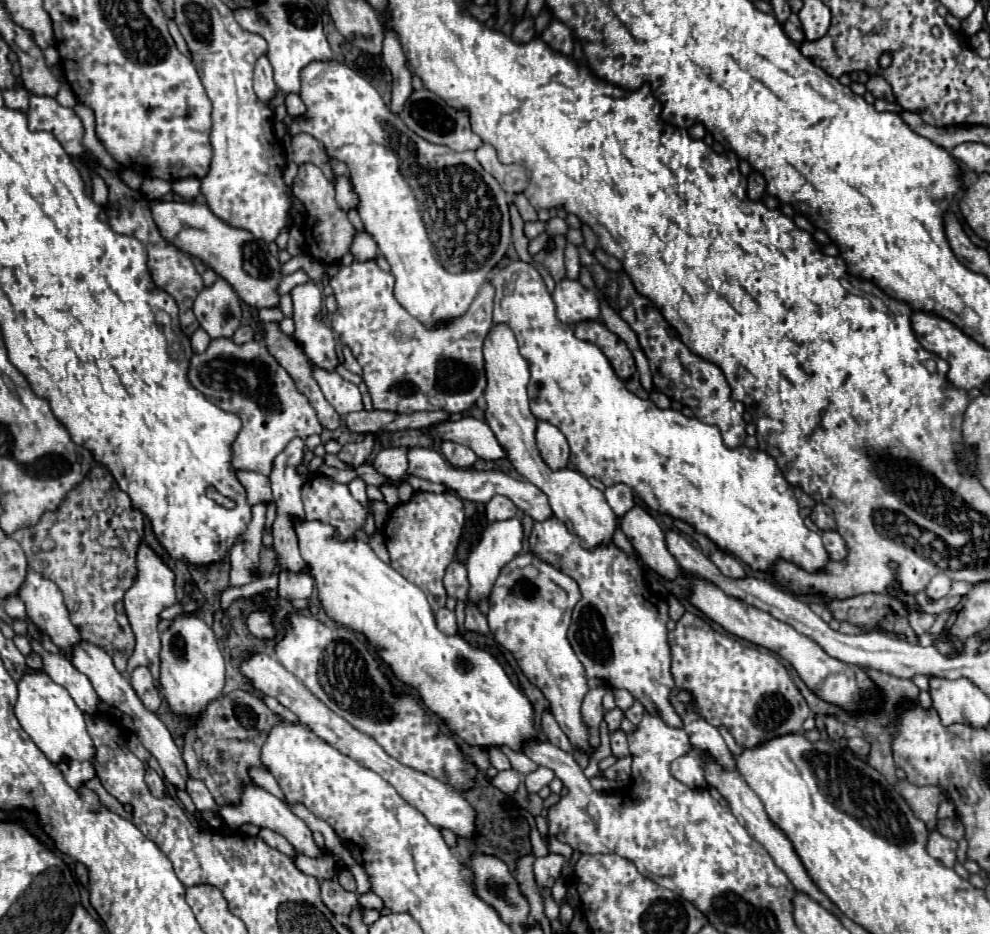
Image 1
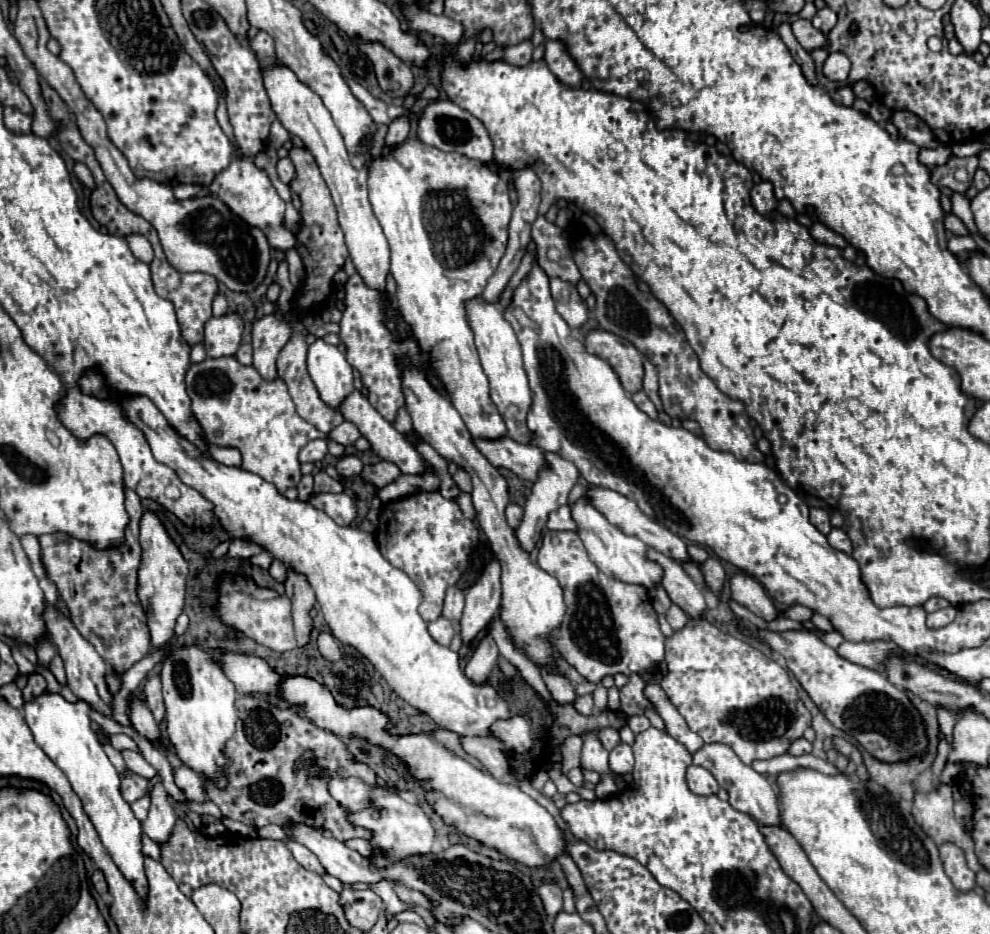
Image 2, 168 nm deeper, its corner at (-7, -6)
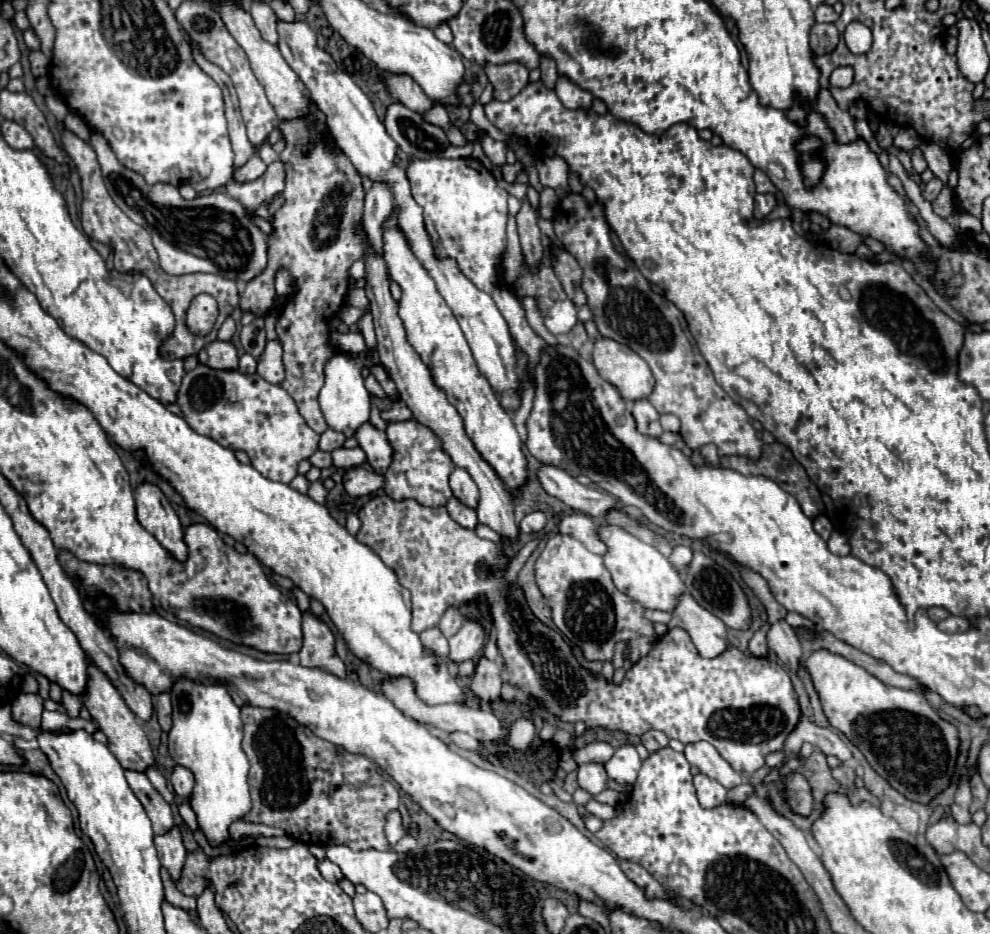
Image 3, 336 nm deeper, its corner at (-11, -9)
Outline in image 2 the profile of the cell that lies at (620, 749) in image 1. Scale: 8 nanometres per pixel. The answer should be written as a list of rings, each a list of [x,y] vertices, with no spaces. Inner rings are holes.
[[[626,743],[616,745],[610,751],[610,771],[616,775],[626,775],[630,773],[634,767],[634,755],[632,755],[632,747]]]

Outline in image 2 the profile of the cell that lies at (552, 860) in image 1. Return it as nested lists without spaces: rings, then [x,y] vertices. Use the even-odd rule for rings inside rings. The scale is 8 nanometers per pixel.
[[[542,885],[538,889],[540,897],[542,897],[542,903],[544,903],[544,909],[548,913],[548,917],[556,917],[560,911],[562,911],[562,889],[558,885]]]

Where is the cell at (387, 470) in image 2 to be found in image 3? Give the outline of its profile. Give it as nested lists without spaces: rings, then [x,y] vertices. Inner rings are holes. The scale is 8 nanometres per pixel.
[[[362,466],[350,468],[344,474],[344,488],[354,498],[366,496],[366,494],[374,494],[382,486],[384,486],[384,476],[378,474],[378,472],[374,472],[374,470],[366,470]]]

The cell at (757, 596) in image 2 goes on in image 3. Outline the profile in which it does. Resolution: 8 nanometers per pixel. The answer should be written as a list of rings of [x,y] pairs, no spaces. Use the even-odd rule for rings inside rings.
[[[780,620],[780,622],[776,622],[776,624],[770,626],[770,630],[766,634],[766,640],[768,640],[768,648],[774,650],[776,656],[792,672],[796,672],[796,668],[800,666],[800,660],[802,660],[804,652],[802,652],[802,644],[798,642],[798,638],[794,634],[794,628],[786,620]]]

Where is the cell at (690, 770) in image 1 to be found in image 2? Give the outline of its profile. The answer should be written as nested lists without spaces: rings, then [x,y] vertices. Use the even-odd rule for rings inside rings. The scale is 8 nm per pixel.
[[[690,765],[688,773],[686,773],[686,779],[688,779],[690,791],[696,793],[696,795],[714,795],[720,789],[718,781],[714,779],[714,775],[704,767]]]

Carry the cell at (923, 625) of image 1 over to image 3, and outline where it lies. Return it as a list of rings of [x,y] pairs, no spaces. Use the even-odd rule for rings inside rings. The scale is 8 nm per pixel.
[[[948,616],[946,620],[942,620],[938,624],[938,628],[944,632],[964,632],[964,630],[968,630],[968,626],[970,626],[970,622],[964,616]]]

